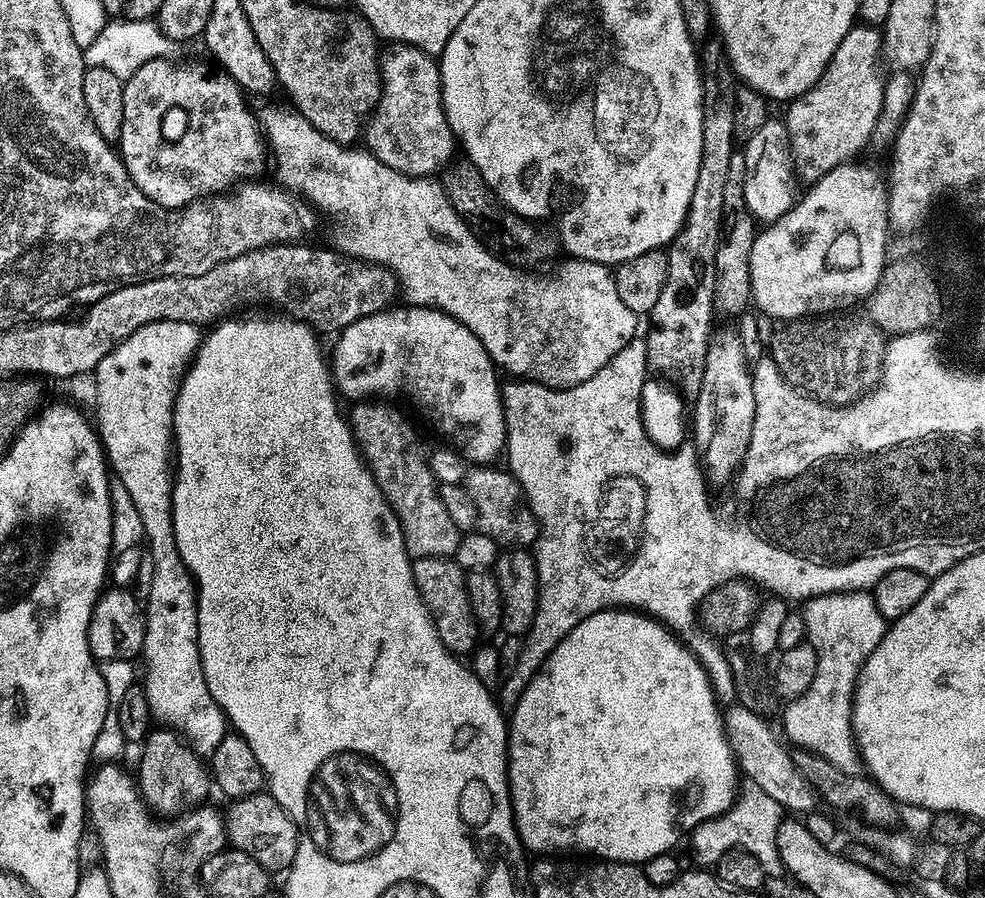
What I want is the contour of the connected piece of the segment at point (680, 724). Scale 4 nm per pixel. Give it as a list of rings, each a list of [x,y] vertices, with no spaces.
[[[609,610],[606,612],[595,612],[590,618],[586,618],[582,622],[578,622],[578,626],[574,626],[574,630],[570,630],[570,634],[566,634],[566,638],[562,638],[562,642],[558,642],[558,646],[554,646],[554,650],[540,665],[536,675],[533,676],[529,684],[524,688],[524,693],[520,695],[520,700],[511,709],[510,719],[507,721],[508,726],[508,793],[512,796],[512,819],[516,822],[516,832],[520,835],[520,842],[524,845],[529,853],[532,852],[568,852],[573,848],[576,852],[585,852],[588,858],[596,860],[616,860],[620,864],[634,864],[643,866],[650,858],[654,858],[663,852],[672,852],[675,844],[680,839],[687,837],[692,829],[699,826],[702,822],[713,820],[714,817],[720,816],[721,813],[727,811],[732,806],[732,801],[738,795],[738,783],[736,784],[736,776],[738,777],[738,765],[736,757],[732,755],[732,747],[728,744],[728,737],[724,734],[724,721],[722,719],[722,708],[718,703],[715,694],[712,693],[712,687],[708,681],[708,676],[704,673],[704,668],[696,660],[694,653],[685,648],[659,620],[652,619],[647,614],[641,614],[635,610]]]

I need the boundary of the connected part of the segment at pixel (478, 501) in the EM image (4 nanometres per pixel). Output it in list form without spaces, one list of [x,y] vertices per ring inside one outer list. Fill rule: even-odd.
[[[496,466],[469,467],[468,477],[462,480],[470,498],[474,498],[474,506],[478,510],[476,528],[484,535],[489,535],[501,549],[531,549],[540,535],[540,525],[536,523],[536,515],[532,512],[528,501],[524,499],[522,486],[513,478],[511,471],[499,472]]]

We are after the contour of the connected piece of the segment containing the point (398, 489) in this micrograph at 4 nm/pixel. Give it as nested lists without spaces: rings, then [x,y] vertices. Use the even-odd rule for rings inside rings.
[[[356,402],[351,405],[350,427],[352,437],[356,439],[357,449],[368,465],[368,471],[372,473],[374,482],[382,490],[382,494],[388,497],[388,505],[394,510],[394,514],[400,523],[400,529],[404,532],[404,545],[409,557],[418,556],[446,556],[455,557],[462,535],[458,526],[450,518],[446,506],[442,506],[442,498],[438,487],[438,480],[432,477],[433,465],[429,457],[424,456],[420,449],[420,440],[412,429],[412,424],[395,408],[392,402]]]

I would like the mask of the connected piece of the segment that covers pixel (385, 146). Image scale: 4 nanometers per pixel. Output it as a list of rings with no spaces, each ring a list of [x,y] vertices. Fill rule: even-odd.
[[[393,43],[383,49],[380,58],[380,83],[380,101],[362,132],[367,151],[378,162],[407,176],[435,177],[436,152],[458,148],[444,113],[439,63],[413,44]]]

